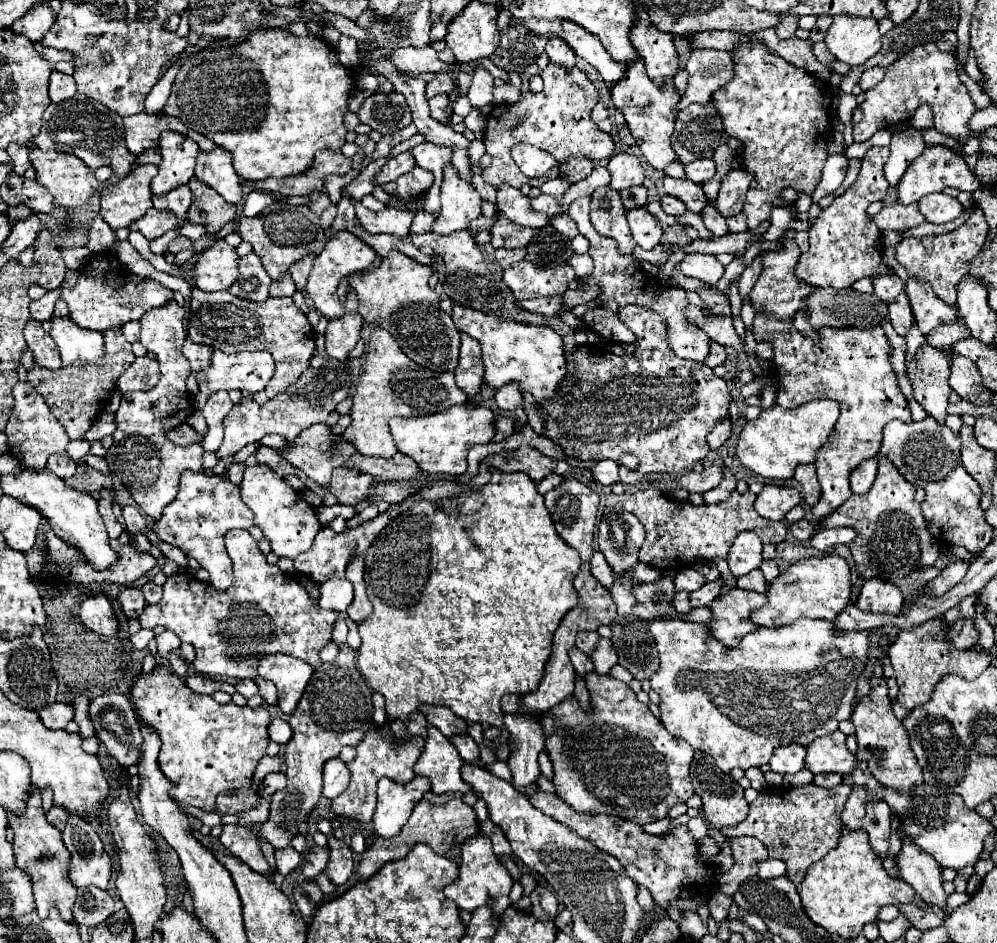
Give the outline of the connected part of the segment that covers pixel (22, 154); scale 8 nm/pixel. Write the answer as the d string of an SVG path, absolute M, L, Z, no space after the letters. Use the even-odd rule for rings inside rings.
M10 144L8 148L6 148L6 152L8 152L8 156L10 156L10 160L12 160L12 170L18 174L18 176L22 176L32 164L30 164L30 158L28 158L28 148L26 146L22 146L22 144Z

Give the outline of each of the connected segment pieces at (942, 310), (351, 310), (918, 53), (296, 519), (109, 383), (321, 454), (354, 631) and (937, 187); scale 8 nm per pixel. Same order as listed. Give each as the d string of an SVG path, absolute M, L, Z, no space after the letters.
M908 280L906 284L906 294L910 298L912 314L916 320L916 326L924 336L928 336L934 328L940 324L952 324L958 318L958 312L954 306L946 306L938 296L932 296L920 280Z
M350 288L346 294L346 304L344 304L344 314L336 320L328 322L326 328L326 352L330 358L336 358L344 362L348 358L348 352L356 346L360 340L360 330L362 330L362 316L358 314L358 300L356 292Z
M934 42L922 44L906 52L900 60L886 68L884 80L876 84L876 88L866 92L866 102L860 106L864 112L862 122L854 126L854 142L866 142L874 136L876 130L892 128L908 122L918 110L918 106L928 104L934 112L934 128L938 132L950 134L958 138L962 144L968 138L966 122L976 112L976 106L966 90L966 86L958 80L956 60L950 52L940 52Z
M260 464L244 470L242 480L242 500L254 514L254 524L264 532L264 538L270 542L272 552L282 558L296 558L298 554L312 548L314 536L320 530L320 522L316 518L314 508L302 498L300 492L290 488L282 476L278 476L272 468Z
M112 328L112 330L104 332L104 344L106 344L106 352L96 362L64 364L58 370L48 370L48 368L36 364L28 370L26 382L40 392L40 396L46 400L52 414L66 428L70 440L84 440L84 434L92 428L94 420L98 418L98 412L102 412L104 406L108 404L108 400L116 388L118 376L122 376L124 370L136 358L132 354L132 344L126 342L126 338L122 336L122 328Z
M314 424L314 426L306 428L306 430L302 430L292 442L278 448L278 452L280 452L282 458L286 458L292 466L300 468L314 482L328 484L330 476L332 476L332 468L344 466L344 462L348 460L348 456L352 456L356 452L356 448L354 448L354 444L348 444L348 440L344 440L342 436L332 436L330 426Z
M346 616L346 624L348 624L348 646L352 646L354 650L360 648L360 634L358 634L358 624L354 620L350 620Z
M928 146L926 152L922 156L918 156L908 166L908 170L904 172L904 176L896 184L896 202L902 204L902 206L908 206L908 204L918 202L926 194L942 192L946 186L956 188L956 190L974 192L974 190L980 188L980 182L976 180L974 172L966 166L966 162L962 160L962 156L958 156L954 150L948 150L944 146Z

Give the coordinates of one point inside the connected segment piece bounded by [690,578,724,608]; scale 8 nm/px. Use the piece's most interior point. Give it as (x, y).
(703, 597)

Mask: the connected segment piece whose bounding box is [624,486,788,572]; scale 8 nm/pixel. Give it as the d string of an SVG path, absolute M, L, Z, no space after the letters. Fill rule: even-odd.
M652 486L648 490L632 494L630 500L624 502L624 508L632 512L646 528L648 540L644 540L638 552L640 562L664 572L680 572L686 566L698 566L714 558L726 558L734 538L738 536L738 532L744 530L754 530L762 542L780 544L788 532L786 522L772 522L758 516L758 512L754 510L754 500L756 494L740 494L734 490L724 502L692 506L690 502L676 502L664 496L656 486Z

